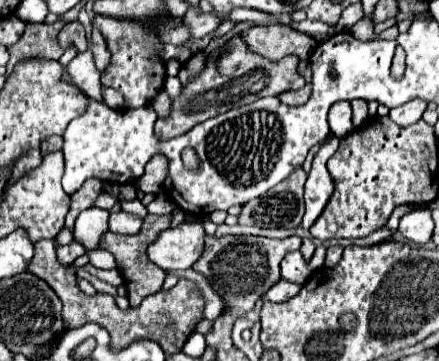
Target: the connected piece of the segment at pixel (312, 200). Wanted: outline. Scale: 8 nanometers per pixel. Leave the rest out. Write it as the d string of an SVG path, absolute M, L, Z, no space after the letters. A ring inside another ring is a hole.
M331 137L313 157L313 165L307 177L307 183L304 186L304 202L307 211L303 215L303 229L309 229L317 217L321 215L323 207L327 205L331 193L333 193L333 179L325 167L327 159L337 151L339 147L339 139Z

